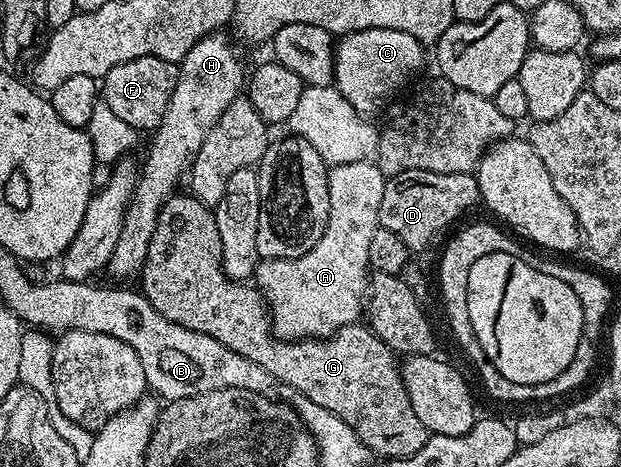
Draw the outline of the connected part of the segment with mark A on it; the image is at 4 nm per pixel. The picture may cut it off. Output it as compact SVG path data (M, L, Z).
M371 160L336 164L327 173L329 182L329 222L325 234L301 258L288 260L264 260L253 277L271 313L271 326L280 340L305 340L326 338L337 330L356 323L364 315L365 297L369 291L369 245L373 234L380 228L379 211L381 194L385 194L388 177Z

